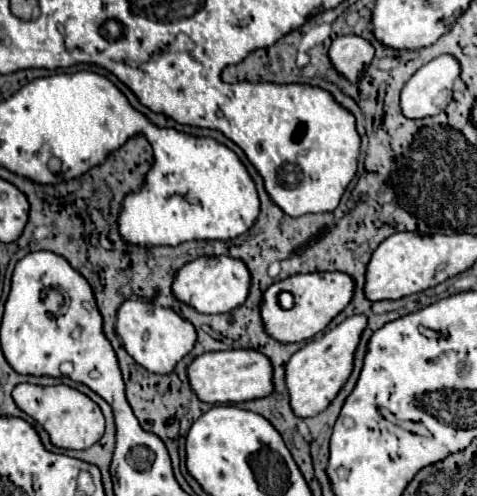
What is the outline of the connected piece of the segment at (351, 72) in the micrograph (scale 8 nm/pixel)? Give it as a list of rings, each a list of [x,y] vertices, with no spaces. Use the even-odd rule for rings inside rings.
[[[357,35],[337,37],[329,49],[329,61],[333,69],[351,83],[357,83],[361,79],[371,59],[373,59],[373,45]]]

